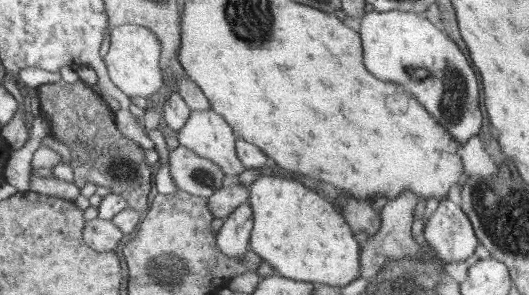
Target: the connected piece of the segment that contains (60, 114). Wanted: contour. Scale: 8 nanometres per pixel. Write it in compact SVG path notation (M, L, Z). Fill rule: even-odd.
M83 80L75 83L59 82L36 86L37 98L41 100L41 114L51 121L51 136L65 141L72 159L70 166L74 172L74 183L77 186L93 183L103 186L115 194L123 195L129 206L144 212L149 208L149 194L153 192L157 180L156 173L160 162L153 165L145 163L145 150L126 138L113 118L113 111L105 104Z

